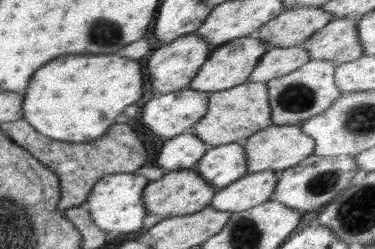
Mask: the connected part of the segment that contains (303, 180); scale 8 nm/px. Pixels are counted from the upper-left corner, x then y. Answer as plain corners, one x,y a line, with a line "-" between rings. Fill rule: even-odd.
313,153
299,164
279,172
280,179
277,181
275,192
269,199
293,208
299,214
305,214
309,210
325,206
341,191
349,188
352,184
351,180
358,170
352,154
317,157

